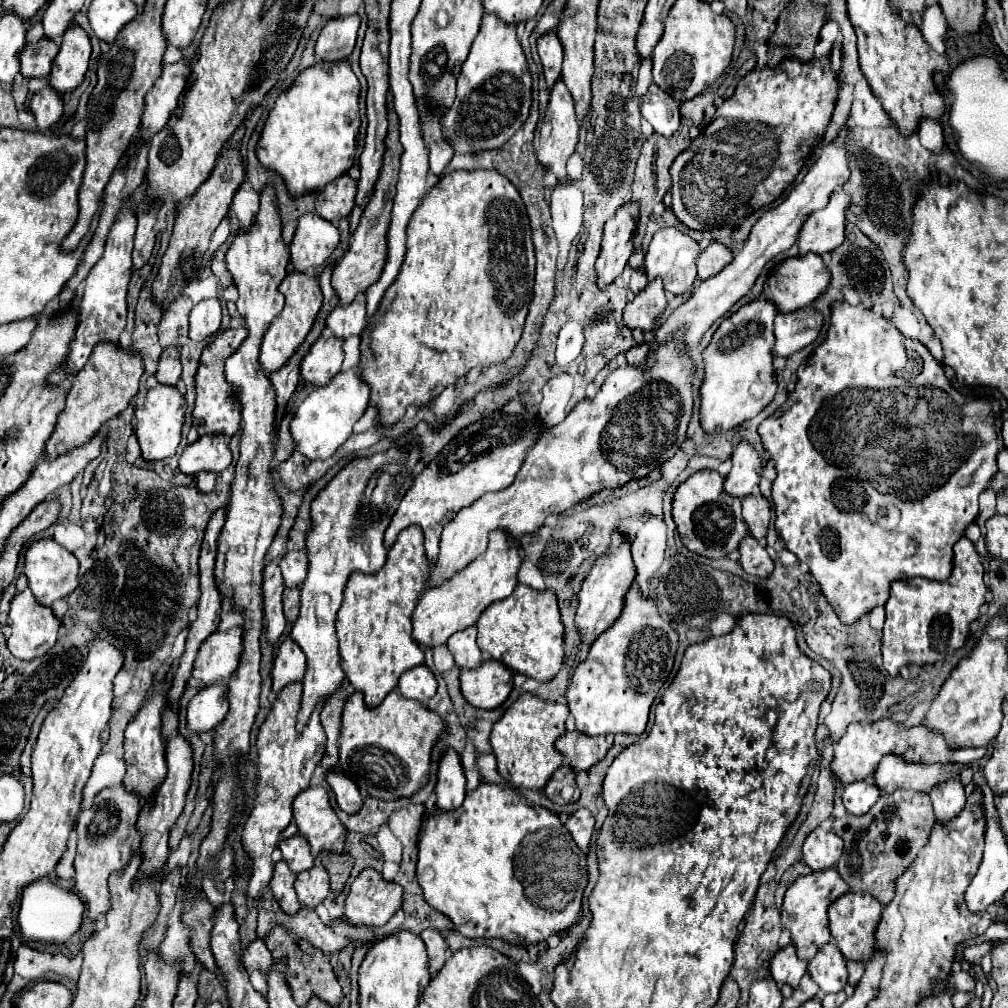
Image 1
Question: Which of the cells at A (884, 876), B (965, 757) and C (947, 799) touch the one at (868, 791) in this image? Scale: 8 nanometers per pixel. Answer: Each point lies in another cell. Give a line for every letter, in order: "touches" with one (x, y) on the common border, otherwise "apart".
A: touches (867, 811)
B: touches (857, 780)
C: apart

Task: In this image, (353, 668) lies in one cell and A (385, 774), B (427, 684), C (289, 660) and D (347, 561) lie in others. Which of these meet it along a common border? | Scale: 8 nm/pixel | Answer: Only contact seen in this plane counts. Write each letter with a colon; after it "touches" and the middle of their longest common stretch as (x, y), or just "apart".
A: touches (364, 702)
B: touches (406, 671)
C: apart
D: touches (340, 607)

